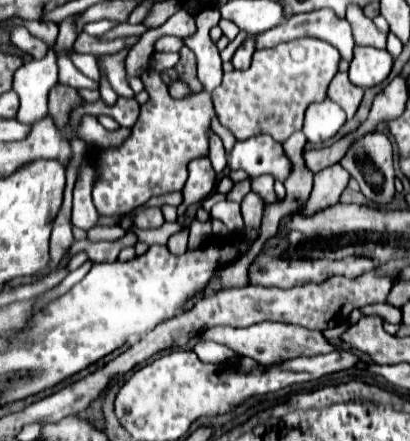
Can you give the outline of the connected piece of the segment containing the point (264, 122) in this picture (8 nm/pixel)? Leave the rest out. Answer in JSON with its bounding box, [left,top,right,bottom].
[213,38,339,142]

